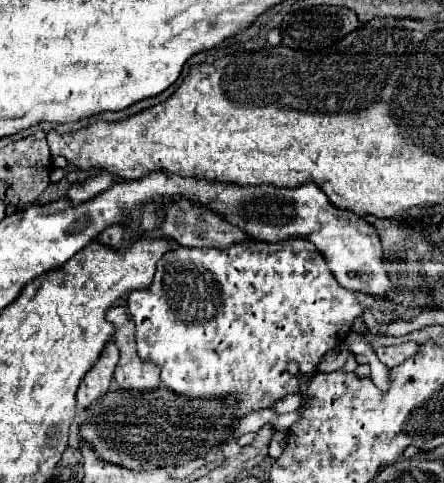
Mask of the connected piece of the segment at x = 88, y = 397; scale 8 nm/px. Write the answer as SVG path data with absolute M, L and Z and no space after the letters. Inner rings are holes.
M107 343L107 351L103 351L103 357L99 357L99 363L95 369L91 369L85 377L83 383L79 385L77 391L77 405L79 407L89 407L97 399L105 397L109 389L113 387L113 373L119 361L119 351L115 343Z

